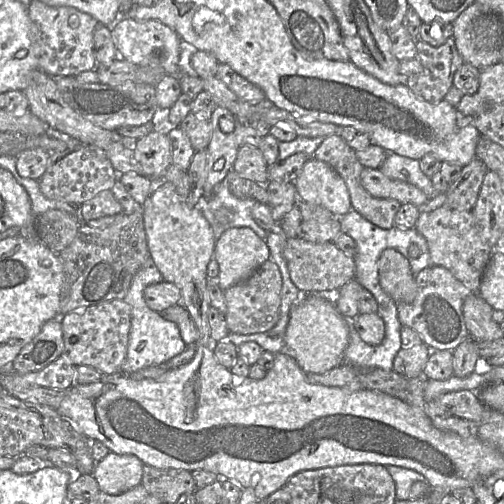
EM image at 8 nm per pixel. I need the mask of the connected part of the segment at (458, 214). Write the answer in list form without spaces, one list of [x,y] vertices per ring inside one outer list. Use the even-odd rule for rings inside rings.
[[[441,206],[433,211],[420,211],[414,228],[426,239],[433,266],[449,270],[472,292],[478,292],[493,248],[484,238],[471,211],[459,211]]]

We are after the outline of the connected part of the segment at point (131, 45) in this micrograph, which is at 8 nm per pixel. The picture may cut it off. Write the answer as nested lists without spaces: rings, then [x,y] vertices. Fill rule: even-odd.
[[[127,17],[112,29],[111,33],[117,55],[122,59],[139,66],[161,67],[169,74],[177,74],[181,71],[179,60],[184,50],[184,42],[174,30],[160,21],[139,21]]]

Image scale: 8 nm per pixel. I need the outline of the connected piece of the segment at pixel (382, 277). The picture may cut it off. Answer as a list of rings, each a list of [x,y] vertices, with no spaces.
[[[392,248],[385,249],[378,259],[379,282],[395,304],[411,303],[417,295],[415,275],[409,261]]]

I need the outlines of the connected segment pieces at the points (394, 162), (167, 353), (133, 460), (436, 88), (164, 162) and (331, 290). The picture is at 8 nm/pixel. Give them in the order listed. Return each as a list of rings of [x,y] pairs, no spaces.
[[[388,153],[379,170],[388,178],[411,183],[419,188],[429,199],[438,194],[433,187],[431,178],[421,171],[419,160]]]
[[[149,256],[146,264],[134,276],[129,290],[123,299],[131,308],[131,328],[127,353],[121,366],[121,372],[124,374],[132,374],[152,365],[166,363],[182,353],[186,348],[186,344],[180,336],[178,325],[165,320],[158,312],[151,310],[144,300],[145,288],[162,281],[164,281],[162,274]]]
[[[109,452],[103,460],[96,463],[92,475],[96,479],[101,492],[119,495],[141,484],[143,466],[144,464],[136,456]]]
[[[453,37],[438,47],[417,39],[415,47],[422,70],[408,76],[406,85],[419,99],[438,104],[453,86],[454,74],[464,61]]]
[[[152,131],[132,143],[142,174],[151,179],[161,179],[172,164],[172,147],[168,134]]]
[[[300,238],[285,240],[284,257],[291,281],[305,294],[335,294],[355,278],[354,258],[343,253],[334,243],[311,243]]]

